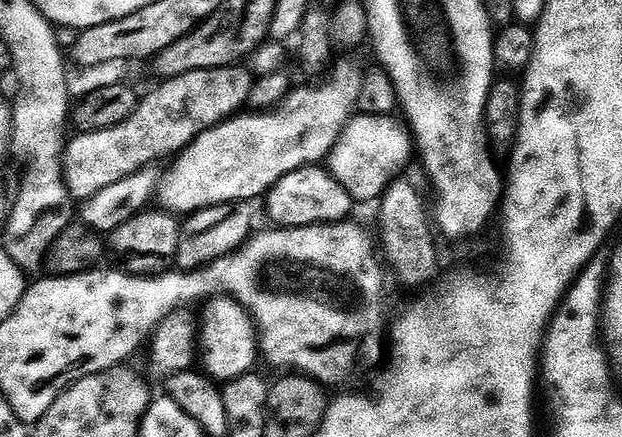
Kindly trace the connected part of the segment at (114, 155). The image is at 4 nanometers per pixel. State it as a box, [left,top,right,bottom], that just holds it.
[64,65,256,201]

